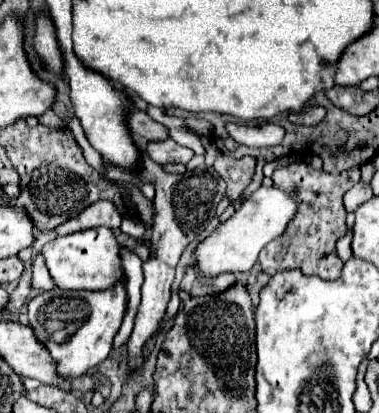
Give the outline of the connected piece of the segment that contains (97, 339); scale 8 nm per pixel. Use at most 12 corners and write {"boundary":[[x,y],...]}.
{"boundary":[[127,276],[107,290],[53,288],[29,326],[61,376],[103,362],[127,310]]}

